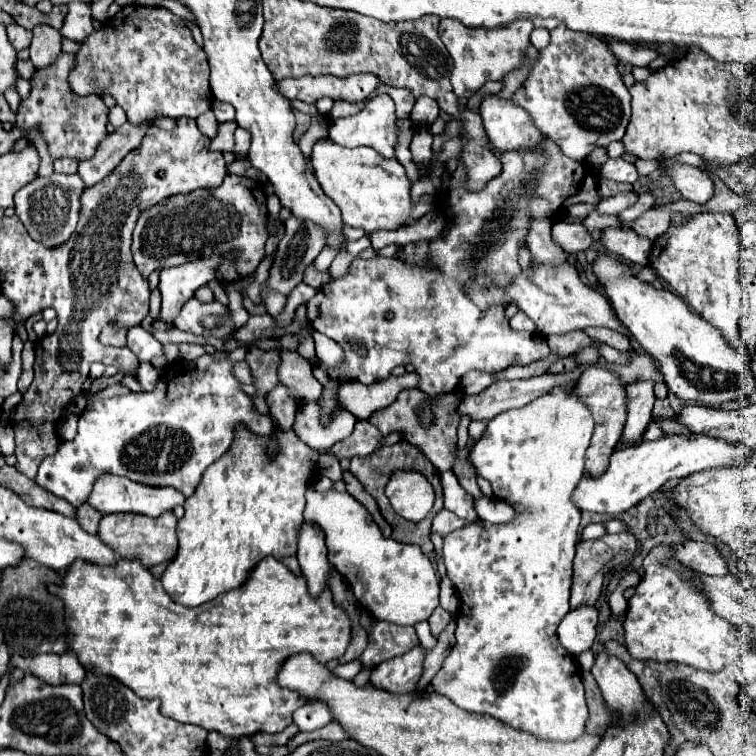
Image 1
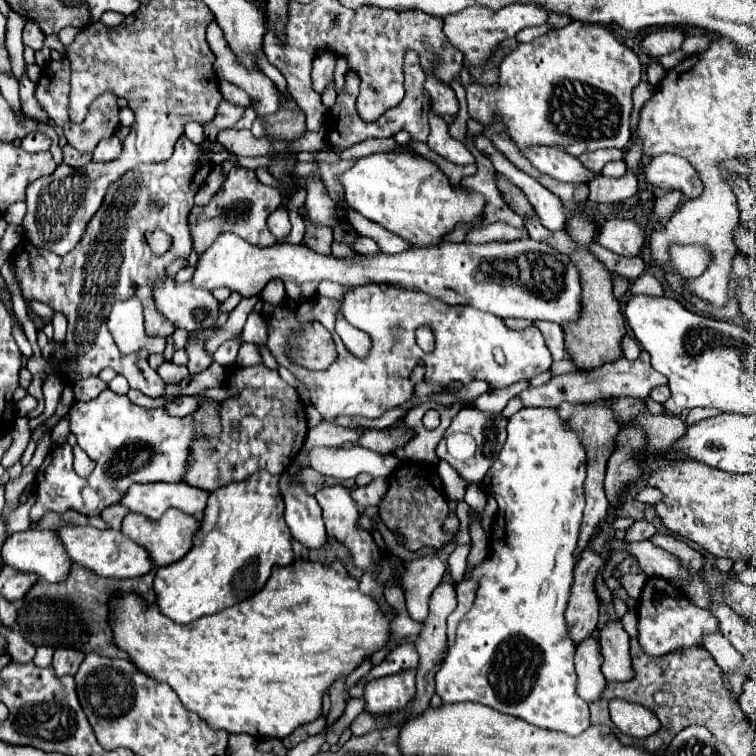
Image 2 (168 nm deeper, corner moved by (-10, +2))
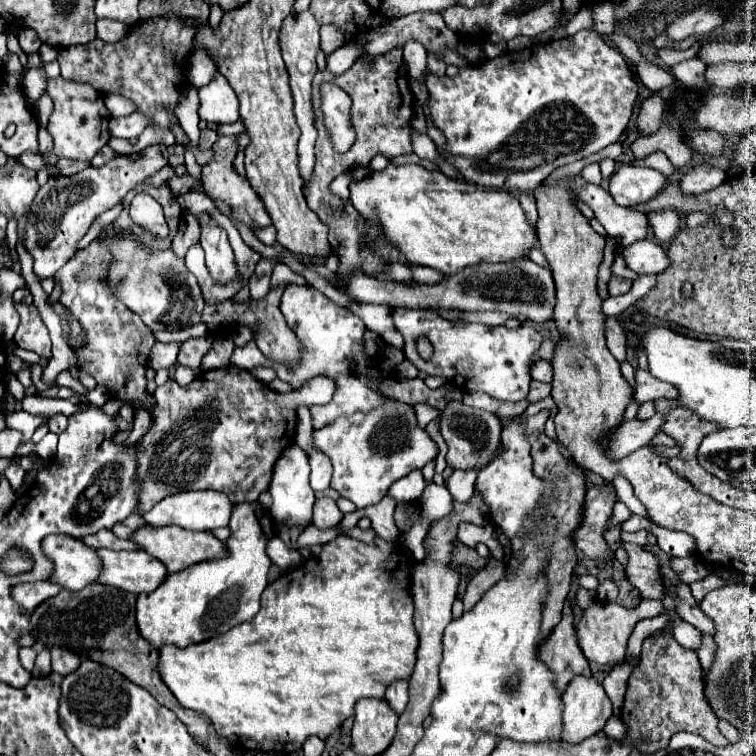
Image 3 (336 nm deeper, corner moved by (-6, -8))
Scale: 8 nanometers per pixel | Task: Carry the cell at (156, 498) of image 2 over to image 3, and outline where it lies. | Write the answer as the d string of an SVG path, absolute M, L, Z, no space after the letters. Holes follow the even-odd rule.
M185 491L185 493L177 493L177 495L169 495L161 499L151 511L141 513L141 517L145 519L147 525L155 525L155 527L179 525L191 531L209 531L215 527L227 527L231 507L233 505L227 499L227 495L219 491Z

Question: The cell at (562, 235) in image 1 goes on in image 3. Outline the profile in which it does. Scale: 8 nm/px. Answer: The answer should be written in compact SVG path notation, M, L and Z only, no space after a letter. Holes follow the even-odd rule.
M641 239L631 245L625 245L621 255L623 255L627 267L631 271L635 271L637 275L661 273L667 269L667 263L669 263L669 257L663 251L663 247L657 245L655 241L649 241L649 239Z

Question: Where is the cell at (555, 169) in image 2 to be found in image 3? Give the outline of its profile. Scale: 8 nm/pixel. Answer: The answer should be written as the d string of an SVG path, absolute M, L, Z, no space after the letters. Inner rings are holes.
M581 175L571 177L571 191L577 195L579 201L587 203L599 223L605 227L607 235L617 239L617 245L623 247L637 239L645 239L647 235L647 215L619 207L611 195L595 183L585 181Z

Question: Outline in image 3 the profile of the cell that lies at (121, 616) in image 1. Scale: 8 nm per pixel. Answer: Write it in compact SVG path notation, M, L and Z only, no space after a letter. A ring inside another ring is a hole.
M339 535L323 545L321 555L311 559L311 567L303 565L285 571L267 585L255 619L239 623L239 627L231 627L231 631L215 639L183 649L163 645L157 671L177 701L187 709L207 715L215 731L235 749L293 753L301 749L309 735L327 739L335 727L355 713L357 699L385 697L387 683L409 679L417 653L409 575L409 559L391 543L377 539L377 545L367 545Z

